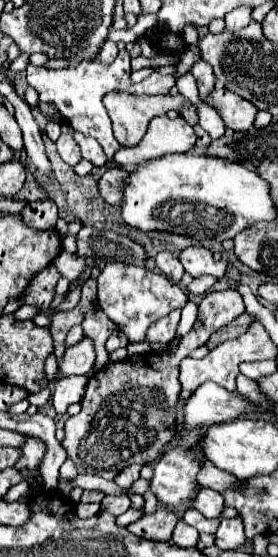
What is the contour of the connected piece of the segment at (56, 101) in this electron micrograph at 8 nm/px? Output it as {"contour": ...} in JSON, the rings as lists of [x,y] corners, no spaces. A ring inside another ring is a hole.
{"contour":[[[126,48],[119,50],[116,60],[110,66],[102,66],[98,60],[90,60],[90,62],[84,60],[84,62],[78,62],[78,64],[74,64],[70,68],[62,68],[62,70],[46,70],[46,68],[38,68],[38,66],[28,66],[26,72],[28,72],[28,84],[40,92],[40,102],[54,104],[60,110],[60,114],[64,116],[64,120],[76,132],[82,132],[84,136],[98,140],[100,146],[104,148],[108,160],[114,160],[114,154],[116,154],[116,150],[122,148],[122,144],[116,142],[116,138],[114,138],[112,122],[110,122],[110,116],[102,104],[102,98],[108,92],[126,92],[126,94],[134,94],[134,96],[168,94],[170,88],[176,86],[174,76],[164,76],[160,72],[154,72],[140,84],[130,82]]]}

